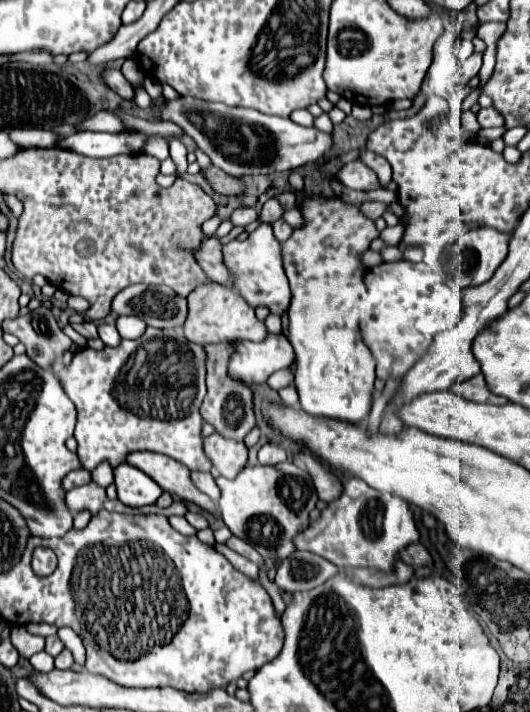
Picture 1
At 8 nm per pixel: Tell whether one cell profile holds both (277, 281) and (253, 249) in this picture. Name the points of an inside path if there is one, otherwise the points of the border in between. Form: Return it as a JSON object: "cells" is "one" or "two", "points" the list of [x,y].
{"cells":"one","points":[[275,269]]}

